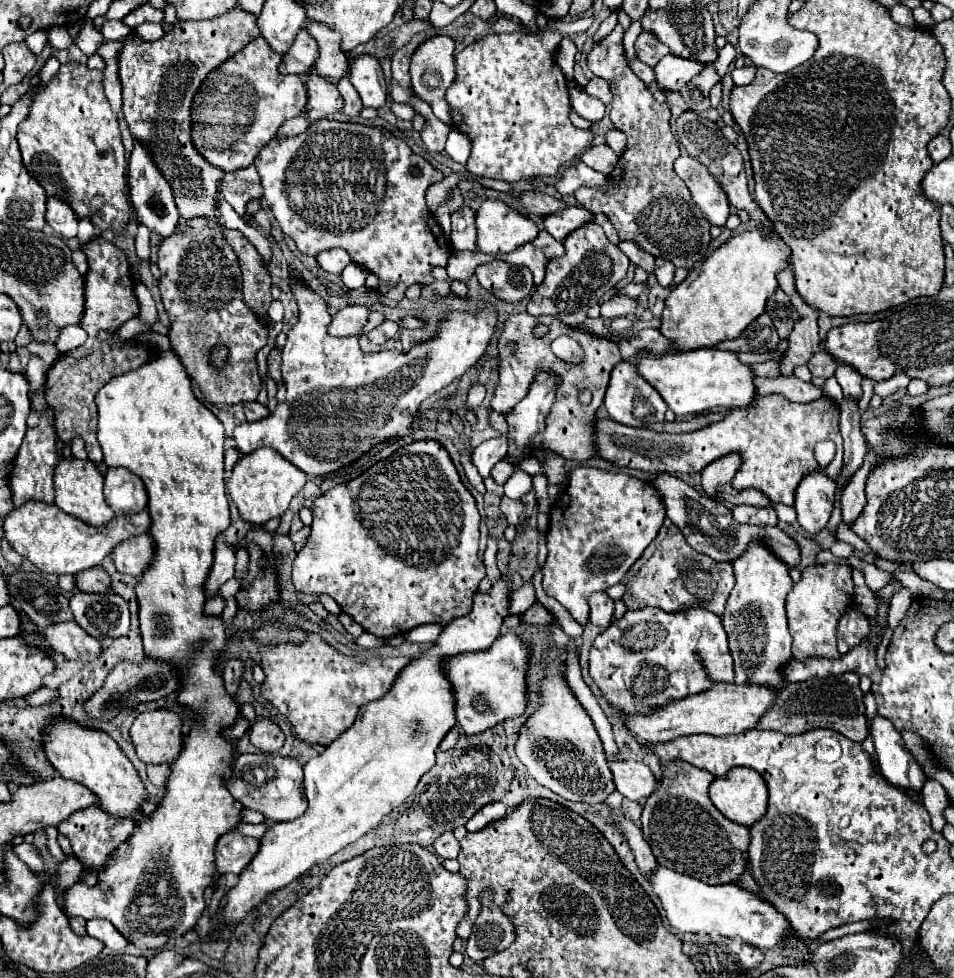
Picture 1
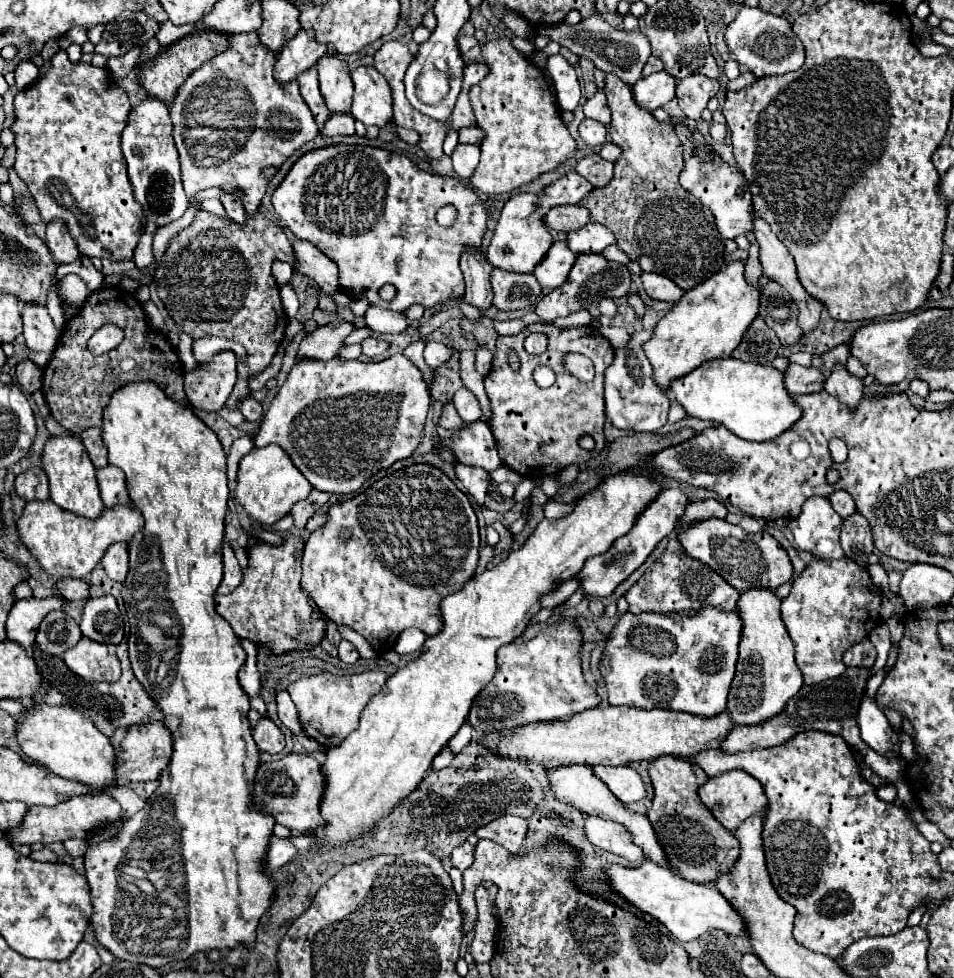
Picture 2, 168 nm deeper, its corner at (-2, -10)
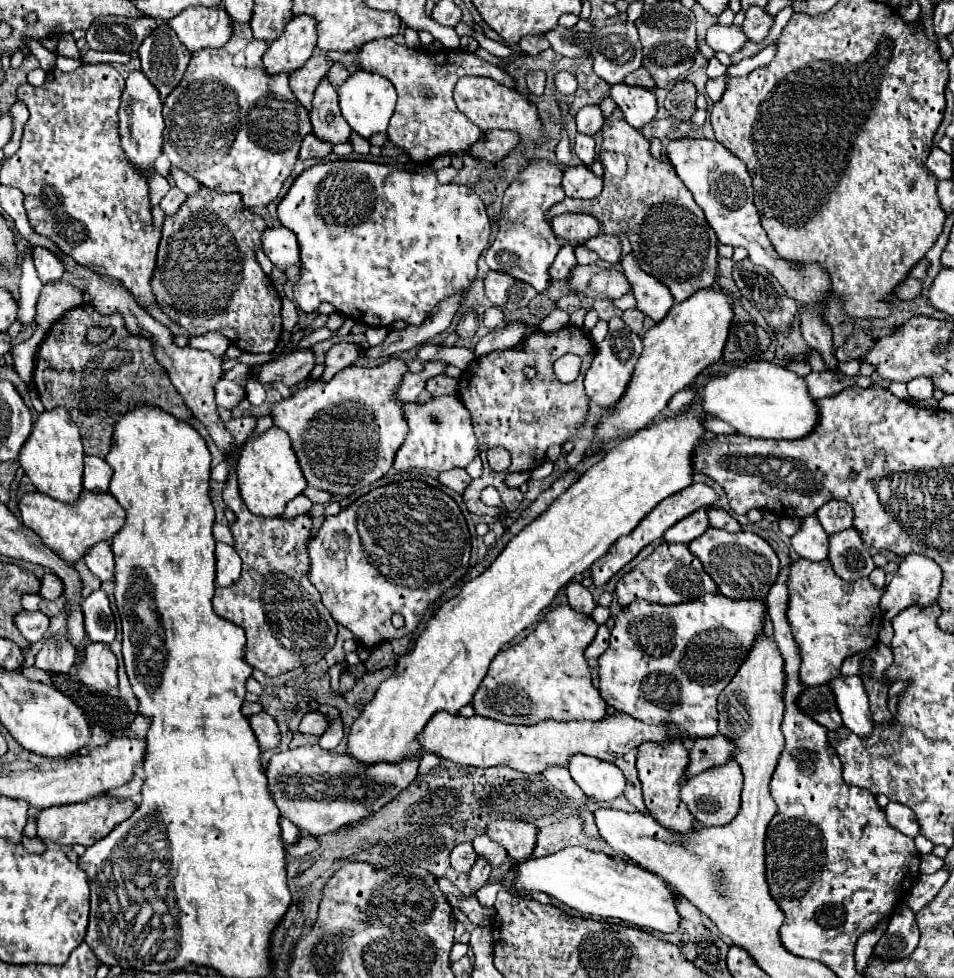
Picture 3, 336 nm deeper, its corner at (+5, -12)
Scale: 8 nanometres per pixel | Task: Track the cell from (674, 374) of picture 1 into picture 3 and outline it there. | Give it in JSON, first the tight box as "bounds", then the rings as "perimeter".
{"bounds":[691,361,817,439],"perimeter":[[[745,361],[745,365],[725,365],[713,363],[703,371],[697,381],[691,385],[695,389],[695,401],[701,403],[703,411],[711,417],[717,417],[725,423],[729,423],[737,433],[745,437],[757,437],[757,439],[801,439],[809,431],[813,431],[813,425],[817,423],[817,407],[815,401],[809,397],[805,381],[797,377],[795,373],[787,371],[785,367],[769,361]]]}

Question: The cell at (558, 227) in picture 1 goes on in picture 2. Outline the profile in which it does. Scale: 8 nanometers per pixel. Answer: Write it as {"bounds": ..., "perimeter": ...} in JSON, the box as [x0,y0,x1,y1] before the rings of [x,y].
{"bounds":[568,223,614,253],"perimeter":[[[588,223],[584,229],[568,233],[568,247],[574,253],[602,253],[608,245],[614,243],[614,233],[600,223]]]}

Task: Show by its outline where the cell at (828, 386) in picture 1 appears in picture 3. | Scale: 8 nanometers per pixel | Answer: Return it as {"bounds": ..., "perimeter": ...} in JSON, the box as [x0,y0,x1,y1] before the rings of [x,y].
{"bounds":[805,371,855,401],"perimeter":[[[811,371],[809,375],[805,375],[805,383],[809,387],[809,395],[817,401],[827,395],[835,395],[837,391],[841,391],[845,387],[855,385],[855,379],[845,377],[845,375],[835,375],[831,371],[821,371],[821,373]]]}

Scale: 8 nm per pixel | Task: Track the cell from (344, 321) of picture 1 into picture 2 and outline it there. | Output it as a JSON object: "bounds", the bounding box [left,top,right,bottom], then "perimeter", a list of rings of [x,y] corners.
{"bounds":[298,319,354,361],"perimeter":[[[336,319],[324,327],[318,327],[316,331],[308,333],[300,347],[298,347],[298,359],[300,357],[312,357],[318,361],[328,361],[338,355],[344,339],[354,331],[354,325],[342,319]]]}

